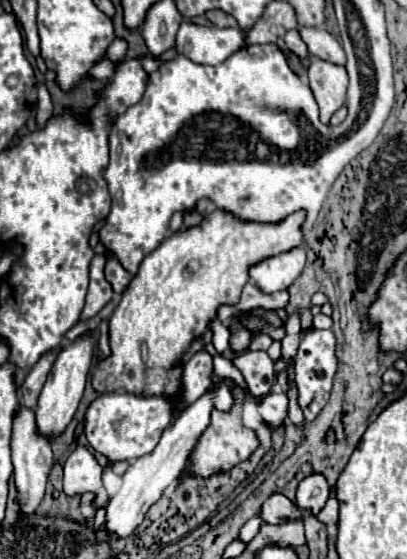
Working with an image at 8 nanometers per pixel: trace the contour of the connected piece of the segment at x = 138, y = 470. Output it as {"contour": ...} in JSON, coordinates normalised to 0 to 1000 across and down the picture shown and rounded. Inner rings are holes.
{"contour":[[[548,680],[538,698],[514,698],[499,712],[474,719],[420,762],[400,773],[391,794],[366,816],[337,819],[322,826],[317,841],[302,848],[302,869],[297,877],[273,891],[268,905],[258,909],[258,948],[263,955],[283,955],[287,962],[322,959],[337,941],[351,934],[361,912],[396,891],[396,884],[430,866],[430,855],[440,852],[440,841],[450,841],[450,826],[459,826],[459,812],[469,812],[469,798],[479,798],[479,784],[509,766],[509,755],[518,751],[518,733],[563,733],[568,730],[568,680]]]}

